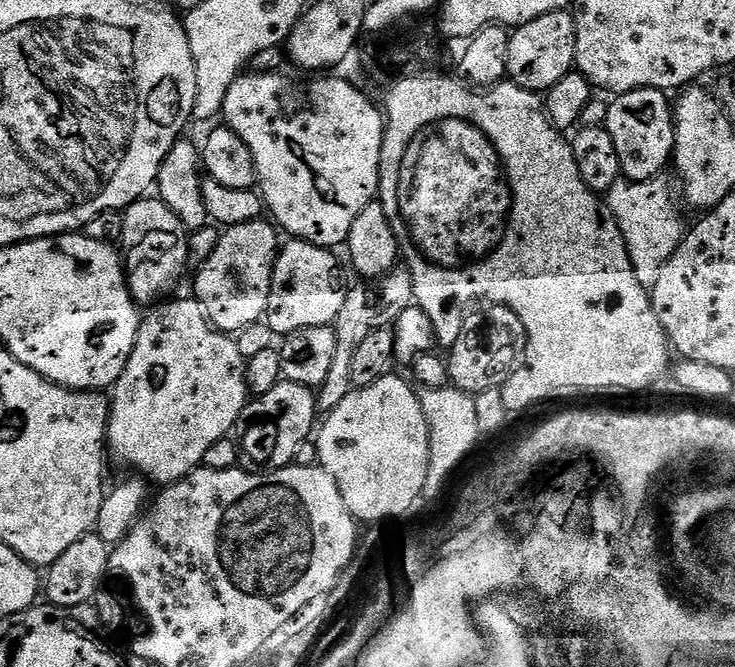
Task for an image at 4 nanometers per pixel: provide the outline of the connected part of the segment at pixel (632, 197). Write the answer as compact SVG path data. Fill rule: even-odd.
M621 178L610 186L606 193L606 203L624 235L624 241L630 254L630 262L645 286L658 282L662 266L670 262L674 250L684 240L686 223L680 217L680 208L672 197L672 192L663 184L663 179L629 180Z

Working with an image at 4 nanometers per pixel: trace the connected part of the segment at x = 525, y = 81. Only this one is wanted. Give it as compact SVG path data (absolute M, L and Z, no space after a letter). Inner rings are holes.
M571 11L542 14L542 18L534 18L534 22L526 22L515 29L509 38L509 58L507 79L513 84L537 94L547 93L554 82L562 82L568 72L576 68L576 18Z

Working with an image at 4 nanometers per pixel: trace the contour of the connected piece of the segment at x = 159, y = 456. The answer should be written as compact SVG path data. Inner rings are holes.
M168 298L155 305L151 310L143 313L138 330L138 338L134 342L134 350L130 354L130 362L126 362L126 370L116 379L114 387L110 392L110 411L108 414L108 434L106 437L106 448L116 460L121 460L124 464L129 464L133 468L133 473L139 474L145 481L167 486L178 482L183 476L189 476L195 468L201 467L206 458L206 450L214 446L214 442L225 439L228 432L236 423L241 423L244 407L248 405L250 393L248 390L248 366L246 357L242 350L238 350L236 340L229 333L222 332L218 328L212 327L212 321L204 313L204 307L195 298L189 300L174 300Z

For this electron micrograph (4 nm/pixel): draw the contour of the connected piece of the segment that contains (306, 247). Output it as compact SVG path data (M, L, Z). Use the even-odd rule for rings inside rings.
M295 238L281 247L272 271L272 289L266 313L266 322L277 337L287 338L293 332L314 326L335 325L338 310L342 310L348 297L344 272L336 255L335 251Z

